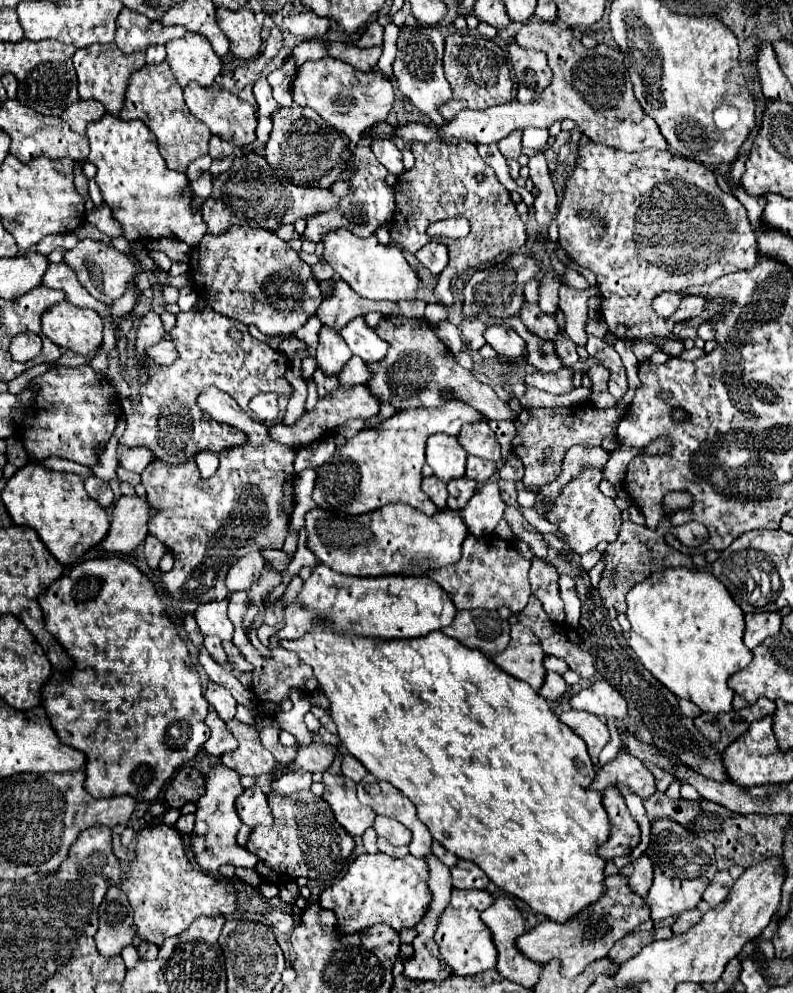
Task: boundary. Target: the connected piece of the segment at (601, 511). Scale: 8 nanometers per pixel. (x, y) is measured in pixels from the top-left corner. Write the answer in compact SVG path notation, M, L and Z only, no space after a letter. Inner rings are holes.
M583 467L583 471L577 475L577 479L571 479L563 487L561 495L557 495L557 499L553 499L553 507L545 515L545 519L549 523L557 525L559 533L565 537L565 541L571 545L571 549L577 551L579 555L585 555L587 551L595 549L601 541L613 543L617 539L617 533L619 533L621 511L615 505L615 499L605 497L599 491L597 485L601 479L603 479L601 469Z

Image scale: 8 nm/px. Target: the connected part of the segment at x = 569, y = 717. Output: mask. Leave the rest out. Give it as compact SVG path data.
M567 711L559 717L569 729L573 729L587 745L591 761L597 763L597 757L601 753L601 749L609 743L609 729L607 725L593 713L585 713L585 711Z

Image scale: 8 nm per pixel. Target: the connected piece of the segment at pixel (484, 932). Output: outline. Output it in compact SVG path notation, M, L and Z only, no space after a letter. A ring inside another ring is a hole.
M453 889L451 903L441 913L441 919L437 923L435 941L441 951L441 959L453 969L457 975L477 975L479 971L493 969L497 963L497 949L493 943L493 935L489 927L481 921L481 911L491 907L493 895L489 891L461 891Z

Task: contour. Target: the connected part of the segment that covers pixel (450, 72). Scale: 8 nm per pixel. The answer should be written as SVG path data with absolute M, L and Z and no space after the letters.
M469 33L449 35L445 39L443 67L445 67L447 81L451 83L451 91L453 91L451 101L438 109L439 114L445 120L451 120L461 109L481 111L485 107L505 105L513 101L511 73L505 63L505 53L495 41L487 41L477 35L469 35Z

